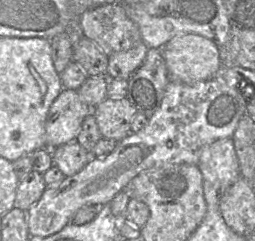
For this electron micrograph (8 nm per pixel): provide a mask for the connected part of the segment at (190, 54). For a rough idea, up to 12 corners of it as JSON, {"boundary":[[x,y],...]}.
{"boundary":[[193,33],[162,54],[170,79],[188,85],[222,67],[216,43]]}

